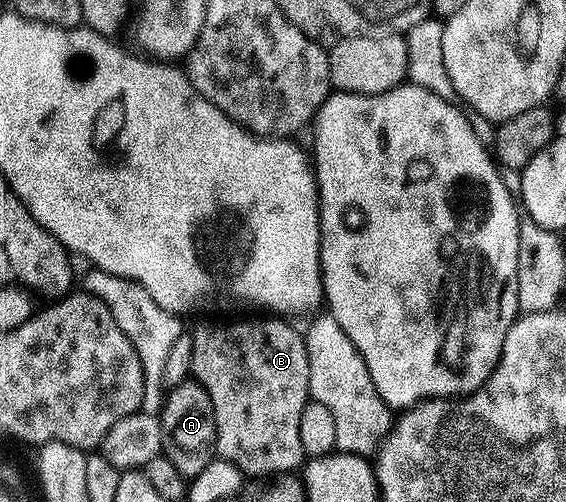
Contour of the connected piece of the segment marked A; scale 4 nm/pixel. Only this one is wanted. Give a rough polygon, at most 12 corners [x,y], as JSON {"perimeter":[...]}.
{"perimeter":[[186,379],[164,394],[163,455],[187,479],[215,460],[211,399]]}

